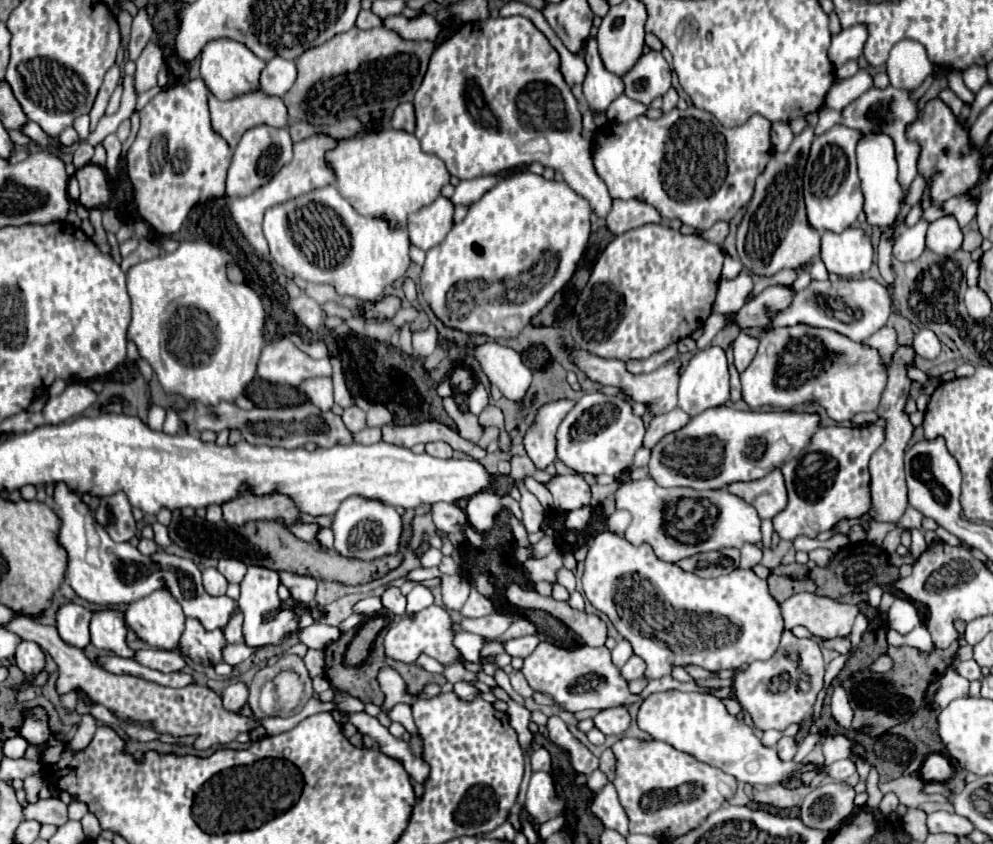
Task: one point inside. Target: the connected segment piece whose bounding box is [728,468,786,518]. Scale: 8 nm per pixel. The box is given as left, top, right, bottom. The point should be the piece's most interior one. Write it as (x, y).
(768, 495)

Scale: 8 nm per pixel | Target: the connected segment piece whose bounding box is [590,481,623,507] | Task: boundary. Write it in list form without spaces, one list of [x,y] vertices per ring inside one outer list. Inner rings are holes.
[[[614,481],[609,485],[594,484],[590,486],[591,489],[591,505],[596,507],[601,505],[609,496],[613,495],[615,491],[623,485],[623,482]]]

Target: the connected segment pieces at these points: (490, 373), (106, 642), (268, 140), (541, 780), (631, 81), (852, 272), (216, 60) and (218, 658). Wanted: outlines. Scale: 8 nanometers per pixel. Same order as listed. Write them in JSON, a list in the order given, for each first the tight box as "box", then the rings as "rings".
[{"box":[464,342,532,400],"rings":[[[484,342],[480,346],[464,348],[468,356],[474,356],[492,384],[500,388],[506,398],[520,400],[532,380],[532,370],[524,366],[520,354],[498,342]]]},{"box":[90,610,132,658],"rings":[[[100,610],[94,612],[90,622],[92,644],[102,650],[112,650],[122,658],[132,658],[132,648],[126,644],[126,628],[124,628],[124,612],[122,610]]]},{"box":[226,124,292,200],"rings":[[[262,124],[246,130],[238,146],[234,148],[234,156],[232,156],[232,164],[226,180],[226,196],[230,200],[236,200],[240,196],[252,194],[256,188],[272,180],[272,176],[290,160],[292,160],[292,140],[286,128],[272,128]]]},{"box":[526,772,562,824],"rings":[[[532,772],[526,792],[526,808],[538,824],[562,814],[562,802],[556,798],[554,780],[548,772]]]},{"box":[622,50,670,104],"rings":[[[650,50],[640,56],[632,72],[622,76],[624,94],[640,104],[650,104],[654,98],[664,96],[670,88],[670,66],[662,52]]]},{"box":[822,228,872,278],"rings":[[[846,228],[842,234],[822,234],[822,262],[828,272],[842,278],[862,276],[872,266],[872,242],[862,228]]]},{"box":[200,38,266,100],"rings":[[[228,38],[210,40],[200,54],[200,74],[206,80],[210,92],[220,100],[230,100],[248,90],[260,88],[258,78],[260,78],[260,72],[264,66],[266,66],[266,62],[260,60],[250,48],[244,48],[244,44],[240,44],[236,40],[228,40]]]},{"box":[180,618,226,664],"rings":[[[186,618],[186,628],[180,638],[180,652],[192,658],[198,664],[218,664],[222,662],[222,646],[226,646],[226,638],[222,630],[206,632],[202,624],[194,618]]]}]

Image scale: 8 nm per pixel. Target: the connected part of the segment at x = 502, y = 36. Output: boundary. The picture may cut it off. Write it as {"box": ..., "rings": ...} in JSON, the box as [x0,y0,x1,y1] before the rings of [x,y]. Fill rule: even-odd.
{"box":[414,18,612,218],"rings":[[[488,18],[468,26],[464,24],[452,38],[434,50],[428,72],[414,96],[414,108],[414,134],[420,140],[422,150],[442,158],[452,176],[468,180],[540,162],[542,166],[562,172],[564,180],[590,202],[598,216],[604,218],[610,212],[612,198],[592,166],[590,142],[580,134],[582,112],[560,74],[560,56],[530,18]]]}

